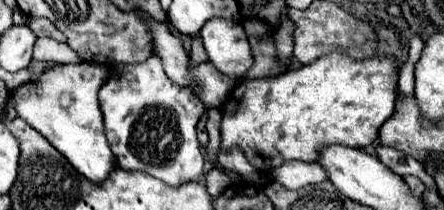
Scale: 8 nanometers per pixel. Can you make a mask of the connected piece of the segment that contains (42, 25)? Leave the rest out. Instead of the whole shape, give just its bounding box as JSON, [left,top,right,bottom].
[27,17,65,41]

